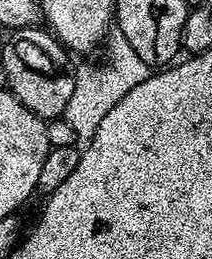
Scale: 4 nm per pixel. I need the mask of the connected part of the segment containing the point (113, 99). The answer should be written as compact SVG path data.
M118 31L108 32L105 38L105 50L107 49L107 69L82 69L75 75L75 90L73 99L69 99L68 105L63 112L62 120L67 121L78 140L83 143L90 142L91 137L101 127L101 119L137 87L137 83L145 83L149 75L149 66L139 58L137 51L129 47L129 39Z

